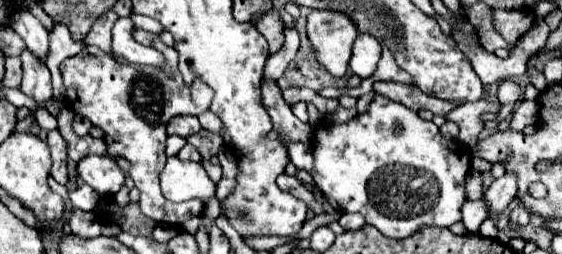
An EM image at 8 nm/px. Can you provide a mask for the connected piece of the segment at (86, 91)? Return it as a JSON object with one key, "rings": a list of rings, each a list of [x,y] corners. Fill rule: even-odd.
{"rings":[[[134,29],[134,39],[164,53],[164,57],[168,57],[168,71],[172,71],[174,77],[168,79],[162,69],[118,65],[98,47],[86,47],[88,51],[69,57],[60,65],[66,101],[78,115],[88,117],[92,125],[104,131],[106,151],[110,157],[122,157],[130,163],[130,177],[140,191],[140,211],[156,223],[178,227],[186,219],[202,213],[202,201],[192,199],[184,203],[170,203],[160,191],[158,175],[166,165],[166,125],[176,115],[200,115],[210,107],[210,97],[214,95],[210,93],[210,87],[198,78],[192,85],[184,83],[178,71],[178,53],[172,47],[166,47],[158,35],[152,35],[144,29]]]}

